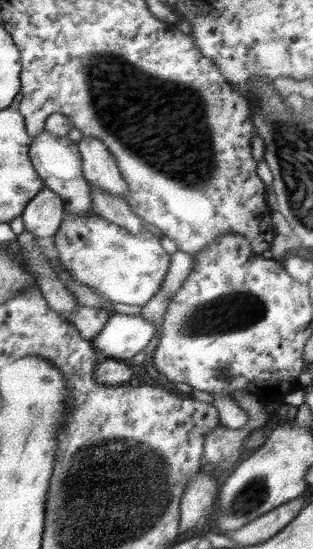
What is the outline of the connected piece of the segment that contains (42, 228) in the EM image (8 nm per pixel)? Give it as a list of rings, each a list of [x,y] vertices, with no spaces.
[[[43,185],[33,198],[21,210],[24,231],[29,231],[37,241],[42,238],[54,237],[62,221],[65,219],[63,201]]]

